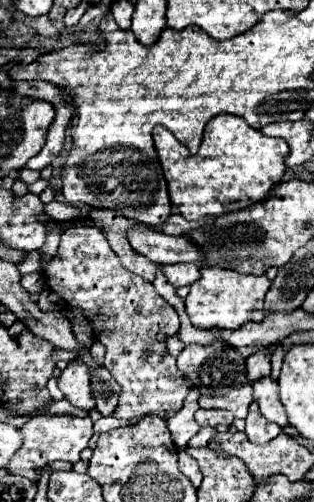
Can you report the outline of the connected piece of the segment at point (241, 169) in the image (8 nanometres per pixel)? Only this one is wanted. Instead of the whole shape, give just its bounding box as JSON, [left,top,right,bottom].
[153,115,289,221]

